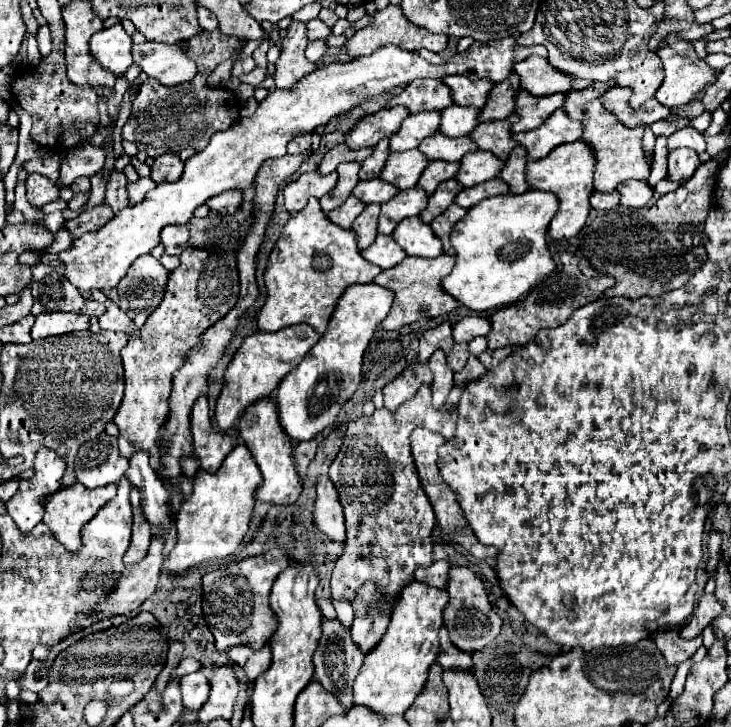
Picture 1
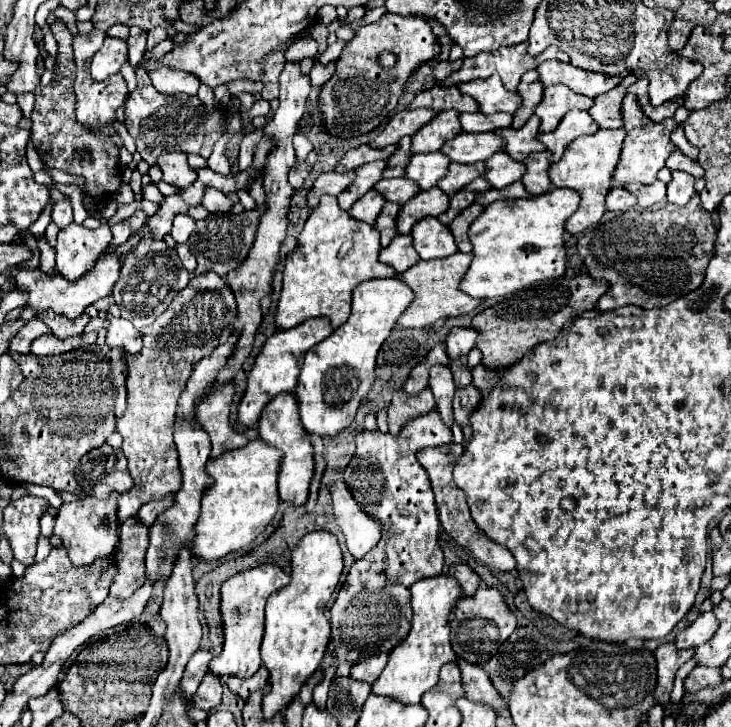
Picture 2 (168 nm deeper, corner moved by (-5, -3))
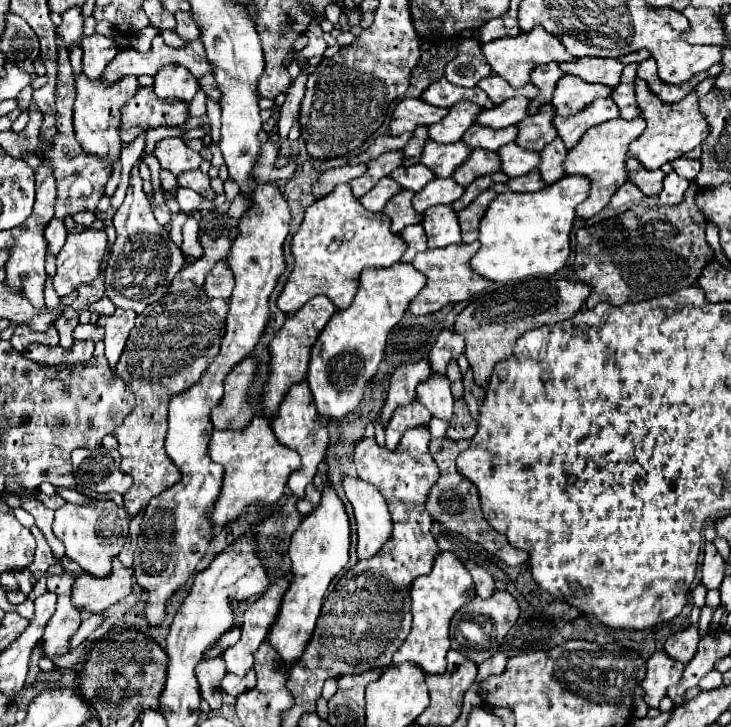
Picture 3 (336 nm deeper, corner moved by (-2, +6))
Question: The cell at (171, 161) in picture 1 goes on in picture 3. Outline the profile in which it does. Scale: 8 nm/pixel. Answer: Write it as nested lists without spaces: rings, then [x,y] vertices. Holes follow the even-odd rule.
[[[165,138],[165,140],[157,142],[155,156],[161,162],[161,168],[173,172],[175,176],[179,176],[183,172],[197,170],[203,160],[199,152],[193,152],[183,142],[183,138]]]

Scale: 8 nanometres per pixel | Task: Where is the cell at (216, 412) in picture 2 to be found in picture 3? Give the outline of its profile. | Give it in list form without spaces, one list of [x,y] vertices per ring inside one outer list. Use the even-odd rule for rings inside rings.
[[[245,358],[225,376],[225,394],[211,410],[211,424],[215,430],[243,430],[251,422],[253,412],[245,400],[247,386],[253,382],[253,372],[255,360]]]

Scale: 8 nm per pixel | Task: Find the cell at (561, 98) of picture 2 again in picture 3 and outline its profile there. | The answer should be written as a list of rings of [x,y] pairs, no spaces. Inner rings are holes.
[[[563,76],[559,78],[551,104],[555,108],[557,116],[571,116],[583,110],[587,104],[591,104],[597,98],[609,98],[611,88],[603,84],[587,84],[579,78]]]

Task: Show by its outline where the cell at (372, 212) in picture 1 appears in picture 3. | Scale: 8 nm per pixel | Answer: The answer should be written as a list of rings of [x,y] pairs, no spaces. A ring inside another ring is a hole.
[[[401,190],[383,208],[383,214],[391,220],[391,230],[395,234],[399,234],[403,228],[407,228],[411,224],[419,224],[423,220],[423,216],[413,210],[411,198],[413,198],[411,190]]]

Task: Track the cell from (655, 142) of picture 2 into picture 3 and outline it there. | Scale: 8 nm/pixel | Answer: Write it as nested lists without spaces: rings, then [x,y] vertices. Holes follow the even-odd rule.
[[[637,78],[635,80],[635,98],[637,98],[637,106],[641,110],[641,118],[645,118],[645,122],[647,122],[647,128],[639,138],[635,138],[629,144],[629,156],[637,158],[643,168],[657,170],[671,158],[683,156],[685,152],[693,150],[707,138],[707,122],[703,122],[703,116],[699,114],[699,102],[697,102],[695,94],[689,94],[687,98],[683,98],[671,106],[663,106],[663,102],[659,102],[647,90],[647,84],[641,78]]]

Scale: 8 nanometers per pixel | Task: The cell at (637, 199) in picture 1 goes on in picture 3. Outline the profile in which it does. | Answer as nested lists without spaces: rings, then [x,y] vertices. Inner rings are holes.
[[[627,158],[627,174],[629,180],[645,194],[645,196],[659,196],[663,190],[663,170],[643,170],[635,162],[635,158]]]

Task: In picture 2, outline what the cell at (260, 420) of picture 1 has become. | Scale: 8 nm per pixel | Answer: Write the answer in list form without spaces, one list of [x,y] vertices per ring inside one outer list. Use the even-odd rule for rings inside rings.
[[[282,393],[266,405],[258,423],[258,435],[266,443],[284,451],[284,461],[278,475],[280,499],[294,505],[304,505],[308,499],[308,487],[314,475],[314,447],[310,443],[310,435],[302,427],[302,421],[298,415],[298,401],[294,399],[294,393]]]

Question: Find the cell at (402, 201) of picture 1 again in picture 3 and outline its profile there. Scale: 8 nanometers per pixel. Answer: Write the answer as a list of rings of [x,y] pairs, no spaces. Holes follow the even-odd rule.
[[[451,178],[445,180],[431,180],[421,192],[413,198],[413,208],[423,214],[423,210],[437,206],[437,204],[451,204],[463,194],[463,186],[455,184]]]

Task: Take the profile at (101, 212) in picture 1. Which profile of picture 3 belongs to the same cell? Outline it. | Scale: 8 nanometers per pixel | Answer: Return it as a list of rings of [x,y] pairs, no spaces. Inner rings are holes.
[[[87,228],[79,234],[67,234],[67,242],[57,254],[57,274],[53,278],[55,292],[67,296],[81,284],[93,282],[99,274],[99,262],[107,248],[103,230]]]

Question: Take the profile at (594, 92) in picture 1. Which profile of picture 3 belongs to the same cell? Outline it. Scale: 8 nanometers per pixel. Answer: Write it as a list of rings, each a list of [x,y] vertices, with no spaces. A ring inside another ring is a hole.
[[[627,64],[619,86],[615,86],[611,92],[613,102],[619,106],[621,118],[627,120],[639,116],[639,108],[635,108],[635,76],[637,76],[637,64]]]

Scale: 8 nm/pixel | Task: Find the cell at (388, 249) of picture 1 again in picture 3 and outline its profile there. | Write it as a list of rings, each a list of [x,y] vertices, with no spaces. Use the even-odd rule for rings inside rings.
[[[419,224],[407,226],[399,236],[401,236],[401,238],[405,240],[405,244],[407,244],[407,250],[405,250],[401,262],[411,262],[417,252],[427,250],[427,236],[423,234],[423,228],[421,228]]]

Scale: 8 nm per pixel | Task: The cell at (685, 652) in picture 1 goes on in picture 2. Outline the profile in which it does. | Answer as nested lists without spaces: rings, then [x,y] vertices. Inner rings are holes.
[[[662,643],[656,651],[656,667],[658,667],[658,685],[654,689],[654,699],[658,705],[666,705],[670,701],[670,693],[672,693],[672,685],[674,685],[674,677],[678,673],[678,669],[692,659],[694,651],[678,651],[674,647],[674,643]]]

